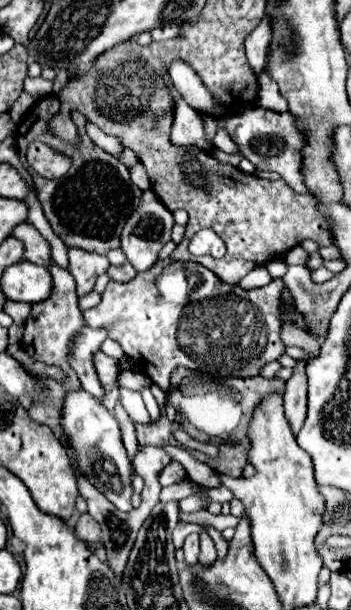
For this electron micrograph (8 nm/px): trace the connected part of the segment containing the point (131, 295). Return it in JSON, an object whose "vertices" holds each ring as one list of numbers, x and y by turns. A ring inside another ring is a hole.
{"vertices":[[162,259,156,267,138,273,136,279,128,283,110,281,102,293,100,305,84,311,84,319,88,327,108,329,108,337,118,341,124,353,140,367,140,371,148,373,152,383,168,393,170,375,178,365,194,371,206,371,206,367,214,369,216,365,244,365,244,377,254,377,260,375,260,369,266,363,282,357,286,353,286,345,280,339,280,305,284,303,282,291,284,285,280,279,274,279,266,287,246,291,240,285,222,283,210,269,194,261]]}

